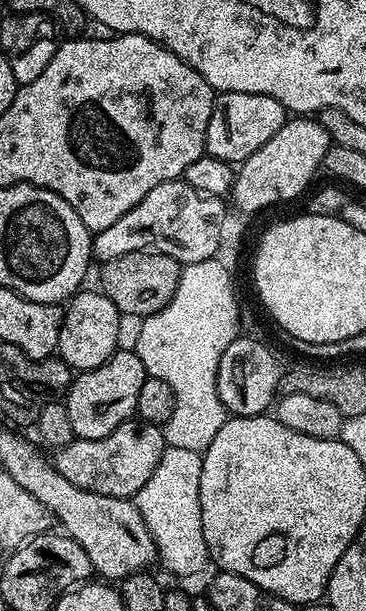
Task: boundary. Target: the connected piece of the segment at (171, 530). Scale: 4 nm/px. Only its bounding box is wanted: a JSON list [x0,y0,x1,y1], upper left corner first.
[135,447,210,576]

